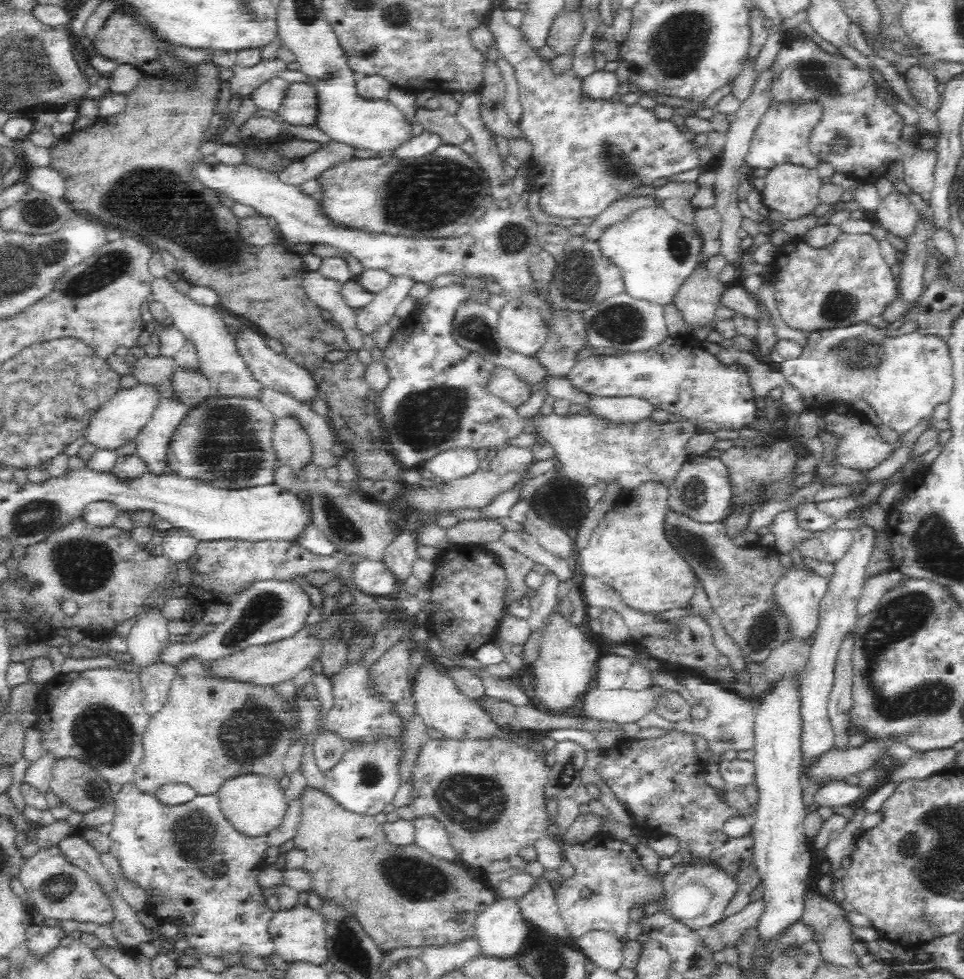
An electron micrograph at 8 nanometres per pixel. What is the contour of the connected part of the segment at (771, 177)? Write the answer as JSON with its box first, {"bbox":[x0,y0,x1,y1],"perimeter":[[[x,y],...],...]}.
{"bbox":[761,164,823,220],"perimeter":[[[781,164],[770,168],[765,179],[765,189],[761,192],[763,202],[770,210],[778,210],[782,219],[792,220],[811,214],[820,204],[823,179],[817,168]]]}

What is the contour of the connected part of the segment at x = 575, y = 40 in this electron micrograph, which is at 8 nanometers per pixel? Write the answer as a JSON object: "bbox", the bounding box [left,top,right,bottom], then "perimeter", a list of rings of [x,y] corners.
{"bbox":[547,10,583,56],"perimeter":[[[562,10],[556,18],[556,22],[550,28],[547,44],[556,52],[557,56],[572,54],[580,41],[583,31],[583,19],[579,11]]]}

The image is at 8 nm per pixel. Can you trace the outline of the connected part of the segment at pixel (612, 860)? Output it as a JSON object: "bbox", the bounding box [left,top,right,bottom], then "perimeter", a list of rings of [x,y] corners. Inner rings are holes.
{"bbox":[554,832,665,940],"perimeter":[[[599,832],[588,842],[576,846],[567,846],[564,839],[561,842],[561,850],[573,866],[574,875],[564,879],[565,884],[556,890],[554,896],[566,930],[572,938],[577,939],[590,931],[604,931],[624,940],[629,912],[634,905],[645,905],[646,902],[655,900],[660,909],[665,911],[661,898],[662,876],[659,873],[652,876],[644,869],[635,847],[630,843]],[[584,887],[592,891],[592,896],[581,897],[581,890]]]}

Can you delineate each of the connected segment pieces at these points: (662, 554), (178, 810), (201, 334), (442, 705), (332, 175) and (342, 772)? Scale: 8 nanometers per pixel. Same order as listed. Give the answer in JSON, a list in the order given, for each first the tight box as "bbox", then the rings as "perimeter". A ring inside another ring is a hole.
[{"bbox":[575,481,695,613],"perimeter":[[[646,481],[631,491],[622,491],[594,528],[586,548],[575,550],[577,563],[585,575],[604,581],[628,609],[640,613],[684,608],[695,594],[694,572],[664,535],[668,497],[668,485],[662,481]]]},{"bbox":[108,781,275,958],"perimeter":[[[130,781],[122,784],[122,788],[120,788],[118,794],[113,794],[113,802],[115,814],[110,822],[111,831],[108,834],[112,841],[109,853],[120,860],[128,877],[136,879],[140,883],[140,886],[148,891],[146,906],[150,912],[154,912],[163,922],[174,922],[174,924],[178,924],[177,926],[179,926],[180,930],[186,934],[187,946],[196,948],[197,952],[202,955],[222,957],[226,954],[248,954],[251,952],[253,955],[262,958],[275,953],[274,943],[267,933],[268,923],[274,911],[270,906],[266,905],[266,899],[262,895],[263,888],[256,881],[256,876],[262,870],[262,863],[265,861],[265,850],[269,847],[265,835],[251,837],[244,836],[240,831],[237,831],[221,812],[217,793],[198,795],[185,804],[169,806],[160,802],[155,792],[144,792],[142,789],[137,788],[134,781]]]},{"bbox":[152,277,262,398],"perimeter":[[[165,277],[153,280],[152,294],[154,300],[161,302],[171,318],[172,325],[182,333],[186,339],[192,339],[196,345],[198,366],[206,373],[213,384],[213,389],[224,396],[248,395],[259,398],[262,384],[254,380],[252,373],[246,368],[234,346],[234,337],[229,332],[222,315],[218,314],[215,306],[202,306],[192,301],[186,294],[181,293],[175,285]]]},{"bbox":[412,657,548,758],"perimeter":[[[430,657],[426,661],[418,674],[414,677],[412,697],[415,701],[416,713],[423,719],[425,726],[435,728],[442,732],[444,738],[450,740],[478,740],[482,738],[502,739],[511,743],[521,742],[521,746],[532,754],[543,758],[548,754],[543,740],[536,738],[536,732],[532,730],[513,731],[512,729],[498,726],[477,704],[475,699],[470,699],[465,694],[458,692],[450,677],[444,675],[438,664],[434,664]]]},{"bbox":[314,143,490,238],"perimeter":[[[442,143],[442,146],[438,147],[436,151],[421,157],[402,158],[392,153],[377,154],[374,158],[352,157],[350,160],[334,163],[324,170],[324,172],[320,171],[320,174],[318,174],[314,180],[316,180],[320,188],[319,195],[316,197],[320,210],[335,227],[367,232],[371,235],[388,234],[408,238],[446,238],[456,236],[456,232],[458,232],[464,224],[472,222],[472,214],[476,208],[482,204],[483,198],[489,195],[488,188],[490,187],[486,173],[480,168],[477,162],[471,159],[470,155],[467,155],[458,146],[444,143]]]},{"bbox":[323,742,400,817],"perimeter":[[[374,742],[368,746],[350,747],[344,752],[340,762],[323,773],[324,792],[332,797],[345,810],[358,815],[374,817],[393,803],[394,795],[400,786],[400,760],[397,742]]]}]

